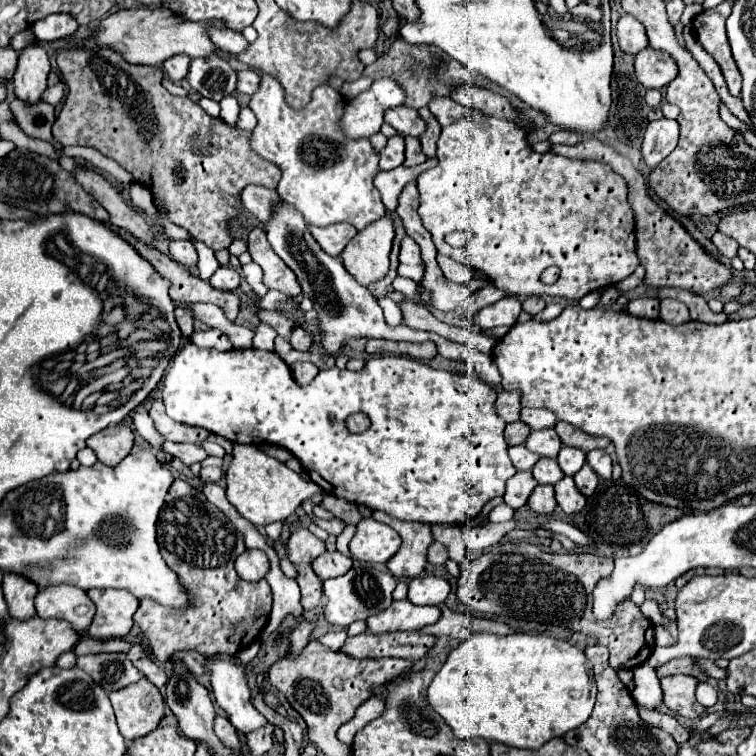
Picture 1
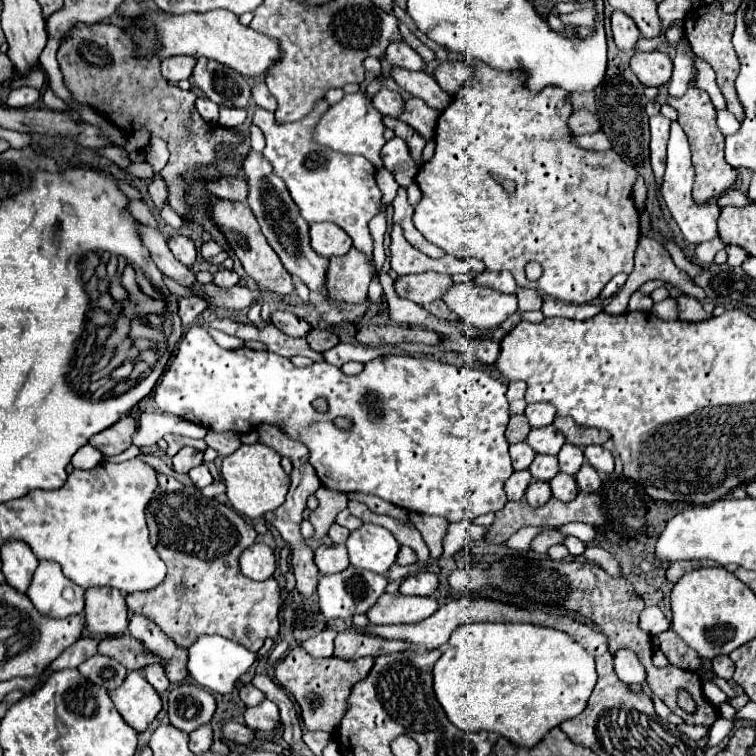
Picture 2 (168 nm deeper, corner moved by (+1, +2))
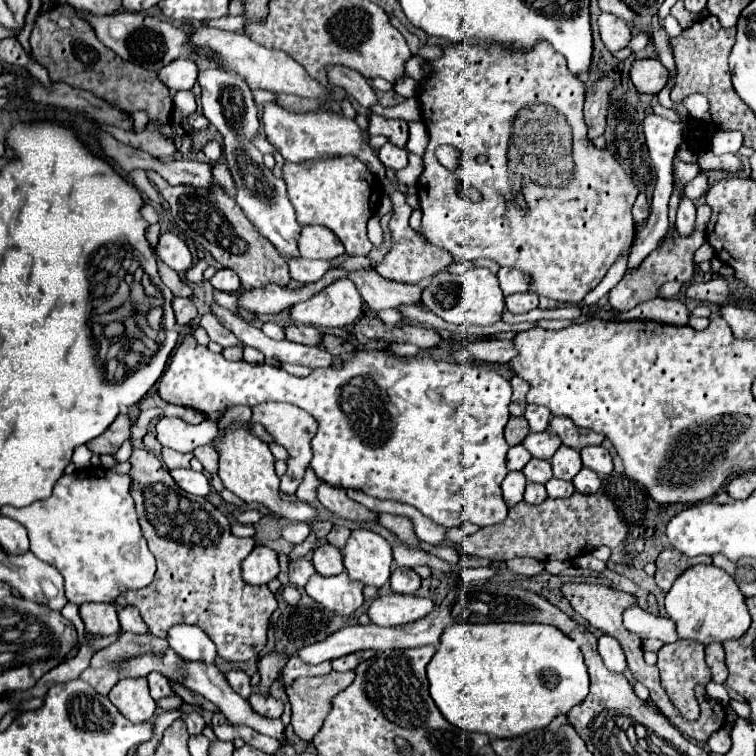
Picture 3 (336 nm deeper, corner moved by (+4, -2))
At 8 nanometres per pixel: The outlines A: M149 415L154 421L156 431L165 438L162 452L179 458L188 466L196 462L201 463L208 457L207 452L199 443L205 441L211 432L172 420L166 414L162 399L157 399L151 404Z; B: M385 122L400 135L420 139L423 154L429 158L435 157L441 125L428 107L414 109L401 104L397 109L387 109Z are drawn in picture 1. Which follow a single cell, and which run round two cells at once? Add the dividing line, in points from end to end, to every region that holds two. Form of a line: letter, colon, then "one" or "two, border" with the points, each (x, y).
A: two, border (165, 441), (196, 442), (198, 444)
B: two, border (417, 109), (416, 111), (425, 126), (420, 134), (420, 138)

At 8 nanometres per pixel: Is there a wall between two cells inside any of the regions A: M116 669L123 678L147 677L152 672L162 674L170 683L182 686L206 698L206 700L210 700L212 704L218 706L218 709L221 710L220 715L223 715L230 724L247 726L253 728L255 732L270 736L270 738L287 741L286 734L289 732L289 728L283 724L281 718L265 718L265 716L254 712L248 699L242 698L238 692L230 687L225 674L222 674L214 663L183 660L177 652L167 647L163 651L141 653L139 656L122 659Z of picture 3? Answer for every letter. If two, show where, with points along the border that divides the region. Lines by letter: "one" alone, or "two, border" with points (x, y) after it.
A: one

